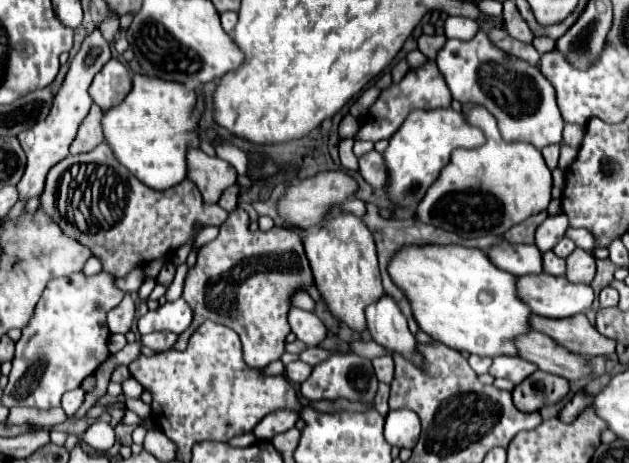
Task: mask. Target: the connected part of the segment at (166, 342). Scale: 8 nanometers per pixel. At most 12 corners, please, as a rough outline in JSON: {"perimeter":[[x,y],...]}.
{"perimeter":[[155,331],[141,337],[143,345],[165,351],[177,341],[175,333]]}

